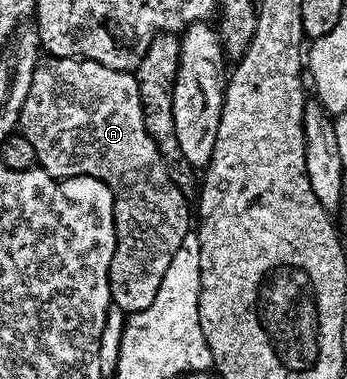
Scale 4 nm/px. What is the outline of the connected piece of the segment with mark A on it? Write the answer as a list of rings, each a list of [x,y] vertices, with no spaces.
[[[52,57],[47,61],[49,63],[41,62],[37,66],[36,72],[32,75],[30,93],[26,93],[26,101],[20,110],[19,134],[24,135],[26,141],[30,141],[30,145],[34,145],[36,162],[46,174],[52,175],[55,179],[73,179],[79,175],[89,175],[95,179],[100,179],[112,190],[112,196],[116,199],[116,208],[114,209],[116,252],[110,261],[110,293],[112,294],[113,304],[119,307],[121,311],[125,313],[141,311],[151,305],[154,297],[158,297],[162,281],[172,267],[172,255],[178,253],[178,249],[182,245],[182,237],[186,237],[190,233],[190,227],[188,227],[188,203],[184,200],[187,199],[185,192],[180,191],[178,185],[174,185],[174,181],[170,181],[166,165],[163,159],[160,158],[158,145],[152,140],[150,133],[146,133],[144,100],[140,98],[140,83],[132,71],[110,69],[98,61],[90,61],[89,59],[58,59]]]

